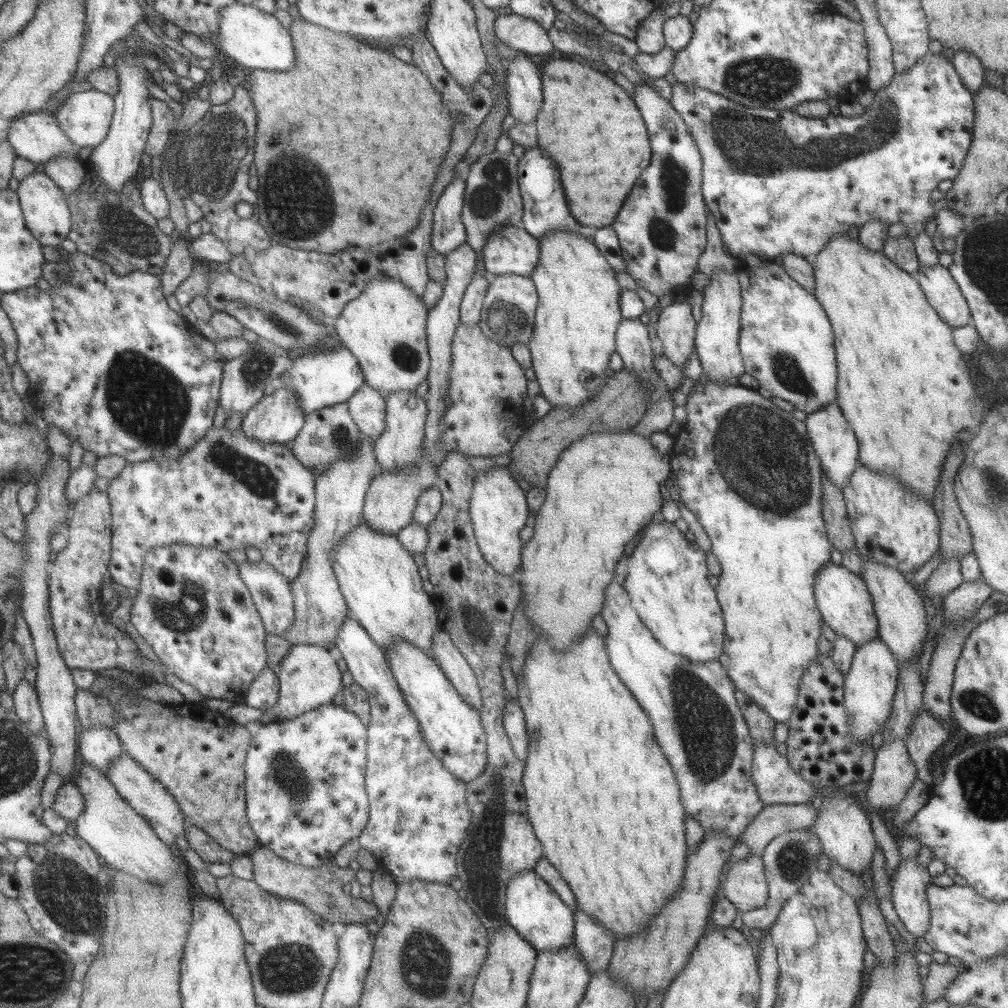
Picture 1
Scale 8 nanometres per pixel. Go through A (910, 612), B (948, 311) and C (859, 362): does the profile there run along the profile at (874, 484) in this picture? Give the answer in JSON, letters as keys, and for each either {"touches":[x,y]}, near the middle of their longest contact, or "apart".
{"A":{"touches":[886,565]},"B":"apart","C":{"touches":[894,480]}}

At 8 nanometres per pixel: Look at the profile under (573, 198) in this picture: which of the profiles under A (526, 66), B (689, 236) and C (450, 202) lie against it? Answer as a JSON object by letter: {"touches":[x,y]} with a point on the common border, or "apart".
{"A":{"touches":[541,98]},"B":{"touches":[644,166]},"C":"apart"}

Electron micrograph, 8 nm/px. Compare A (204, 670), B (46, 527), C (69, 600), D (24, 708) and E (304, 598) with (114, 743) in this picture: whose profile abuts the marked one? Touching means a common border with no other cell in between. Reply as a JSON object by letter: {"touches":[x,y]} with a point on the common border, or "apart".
{"A":"apart","B":{"touches":[78,745]},"C":"apart","D":"apart","E":"apart"}

